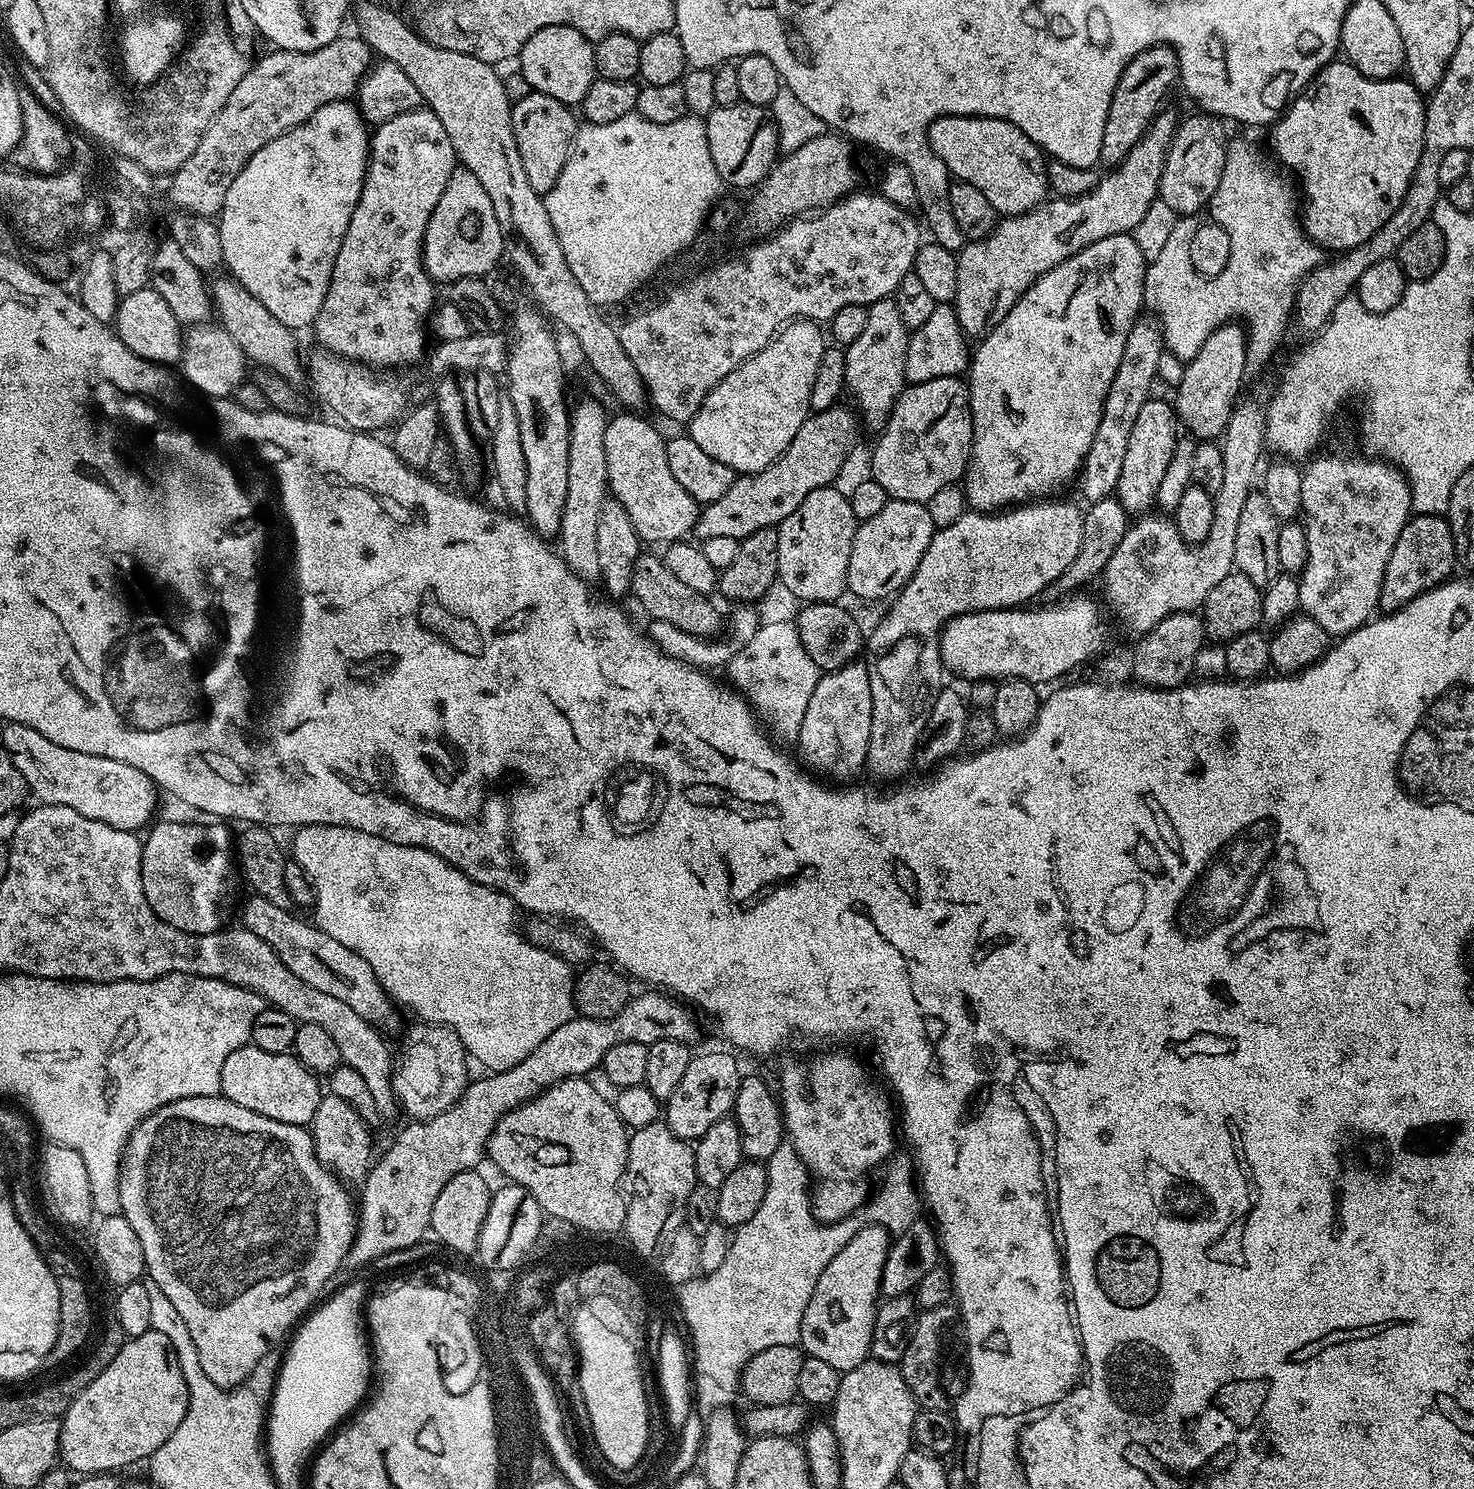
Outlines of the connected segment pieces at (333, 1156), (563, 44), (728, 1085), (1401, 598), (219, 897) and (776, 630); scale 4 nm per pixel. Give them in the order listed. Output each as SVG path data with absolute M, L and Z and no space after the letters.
M331 1094L321 1095L318 1110L314 1110L310 1131L312 1144L316 1147L316 1157L324 1163L329 1172L349 1185L359 1185L364 1181L368 1176L369 1168L374 1163L374 1155L372 1156L373 1129L356 1113L354 1106L350 1106L350 1102Z
M570 25L546 26L522 46L518 71L525 76L531 91L550 94L550 98L558 98L558 102L578 106L586 98L586 90L590 90L593 80L597 79L595 53L593 41L578 34Z
M704 1052L701 1056L699 1053L686 1066L686 1075L678 1082L678 1090L670 1094L662 1112L668 1129L678 1138L689 1142L700 1140L714 1122L725 1119L735 1109L742 1071L731 1056L733 1053L728 1052Z
M1413 515L1402 526L1394 550L1390 550L1390 562L1386 562L1386 574L1382 578L1380 608L1385 613L1397 612L1415 596L1436 588L1457 571L1458 561L1454 550L1454 534L1444 516Z
M164 820L161 824L153 823L147 829L148 837L145 835L142 840L144 846L142 890L146 894L146 902L150 902L154 914L158 914L162 922L178 930L186 930L190 934L210 934L221 931L229 923L228 915L236 904L238 868L234 863L234 836L224 829L227 827L223 823L204 823L208 824L183 824L180 820Z
M774 620L761 623L750 642L741 645L726 665L729 680L753 709L770 724L773 735L789 742L800 733L806 706L818 686L821 670L801 644L793 621Z

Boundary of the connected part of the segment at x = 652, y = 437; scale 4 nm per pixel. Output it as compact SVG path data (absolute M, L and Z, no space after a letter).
M624 410L621 416L613 415L606 426L606 474L608 475L608 491L622 506L626 506L626 514L630 516L630 522L634 522L634 530L640 535L641 541L652 544L667 545L687 537L696 527L698 505L686 490L674 478L670 471L670 462L666 462L666 450L664 449L665 437L660 437L660 432L648 420L643 420L640 414L633 414Z

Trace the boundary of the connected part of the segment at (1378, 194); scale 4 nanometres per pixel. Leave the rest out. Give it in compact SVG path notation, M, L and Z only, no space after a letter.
M1336 58L1313 78L1311 84L1309 84L1300 95L1292 99L1291 104L1283 109L1280 119L1271 125L1272 148L1276 151L1277 156L1275 156L1275 159L1279 161L1289 173L1297 172L1297 174L1300 175L1301 182L1304 183L1304 192L1302 188L1302 227L1304 231L1308 233L1308 237L1310 237L1315 244L1320 245L1321 249L1328 250L1328 248L1333 248L1333 253L1340 254L1345 250L1358 247L1359 244L1370 239L1370 237L1387 222L1390 218L1390 214L1394 214L1398 210L1398 206L1402 202L1402 198L1408 189L1410 178L1414 174L1414 166L1418 166L1418 158L1422 158L1424 109L1426 104L1423 99L1421 101L1420 99L1422 99L1422 93L1408 78L1371 80L1362 75L1361 72L1358 71L1353 64L1348 63L1347 60Z

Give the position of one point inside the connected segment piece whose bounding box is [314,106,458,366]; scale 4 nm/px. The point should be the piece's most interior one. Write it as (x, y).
(380, 295)

